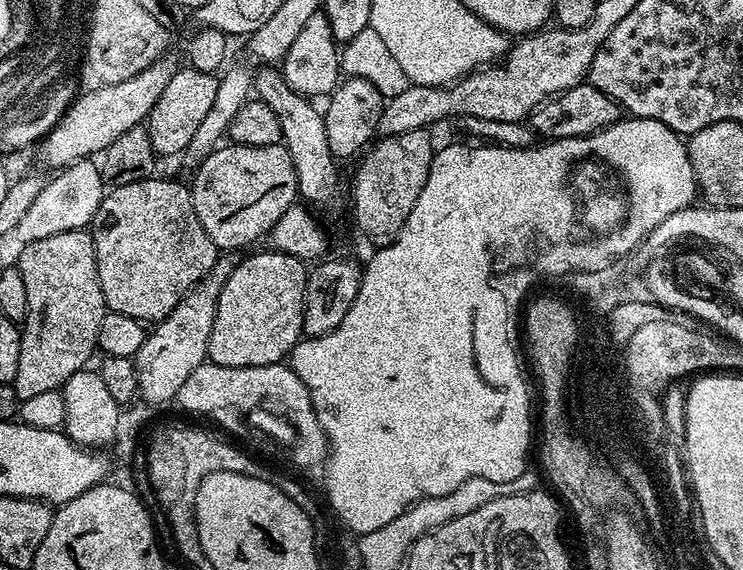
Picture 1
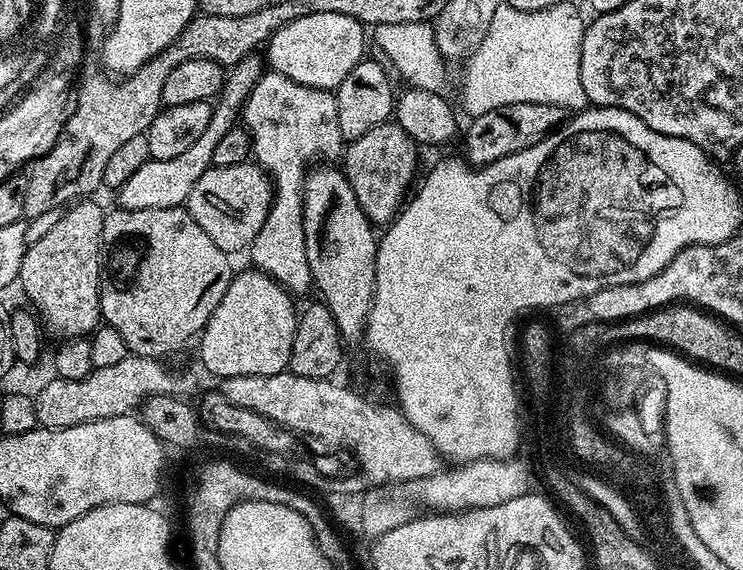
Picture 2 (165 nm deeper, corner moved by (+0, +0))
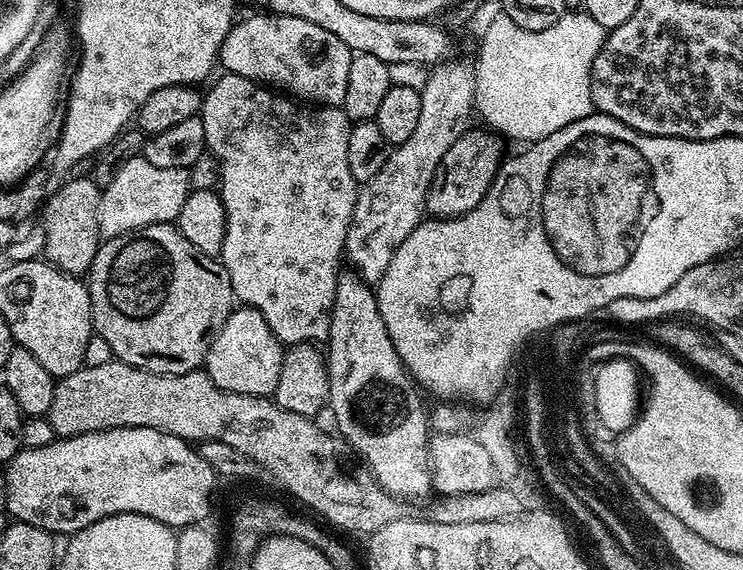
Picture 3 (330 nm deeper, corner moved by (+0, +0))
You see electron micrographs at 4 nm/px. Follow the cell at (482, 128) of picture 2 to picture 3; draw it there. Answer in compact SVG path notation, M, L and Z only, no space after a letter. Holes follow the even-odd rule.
M465 130L454 142L454 146L450 146L446 154L442 154L442 162L438 162L438 170L434 170L434 178L426 194L425 213L438 220L455 220L457 216L465 216L467 212L474 210L474 206L478 206L478 202L482 202L502 163L501 137L485 131Z

